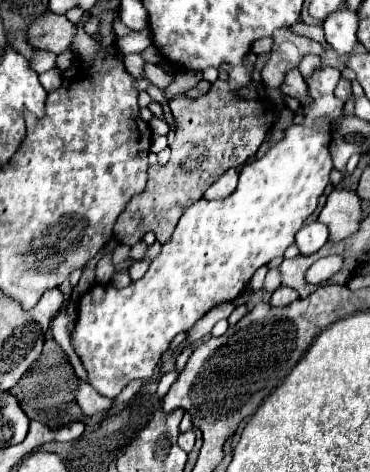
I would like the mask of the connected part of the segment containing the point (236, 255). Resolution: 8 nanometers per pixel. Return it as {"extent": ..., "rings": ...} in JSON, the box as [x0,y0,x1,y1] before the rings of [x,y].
{"extent":[73,67,343,397],"rings":[[[319,67],[309,79],[309,93],[313,105],[305,107],[307,121],[303,125],[291,125],[285,131],[285,137],[275,143],[261,159],[255,159],[245,165],[239,173],[239,185],[233,195],[221,201],[201,199],[193,203],[183,217],[179,219],[173,237],[163,245],[163,251],[157,259],[151,261],[149,271],[139,281],[133,281],[125,289],[113,285],[95,285],[91,287],[79,303],[79,319],[73,335],[75,351],[87,369],[89,383],[105,397],[117,397],[123,387],[133,379],[149,379],[161,355],[169,349],[171,339],[177,333],[187,333],[207,311],[213,307],[233,301],[247,287],[253,273],[267,265],[273,257],[283,257],[289,245],[295,241],[295,233],[303,227],[305,219],[317,209],[319,197],[329,183],[331,173],[331,155],[329,155],[329,133],[323,133],[313,125],[317,117],[329,115],[331,123],[343,113],[343,103],[335,99],[333,89],[341,79],[339,69]]]}

